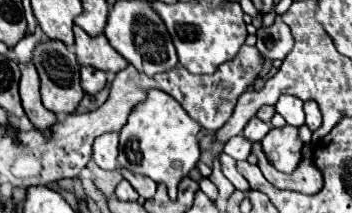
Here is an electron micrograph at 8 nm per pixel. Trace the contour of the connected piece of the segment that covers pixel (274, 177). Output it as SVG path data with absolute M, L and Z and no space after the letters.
M259 142L253 144L253 154L259 158L259 168L261 168L263 176L277 188L291 188L301 194L315 194L323 188L323 176L311 158L305 158L295 172L283 174L279 170L271 168Z

